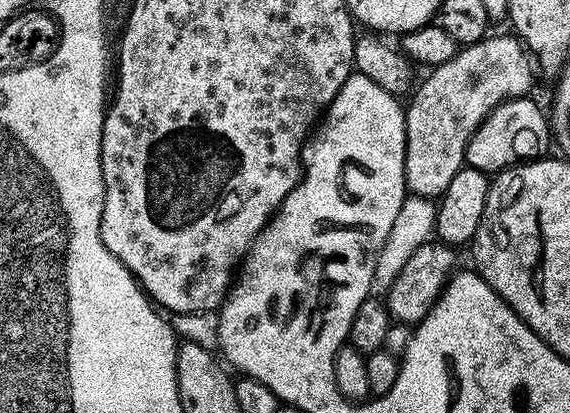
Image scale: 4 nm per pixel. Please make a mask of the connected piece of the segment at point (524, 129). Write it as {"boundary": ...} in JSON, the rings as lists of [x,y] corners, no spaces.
{"boundary":[[[529,96],[513,97],[503,105],[497,105],[494,112],[486,116],[485,123],[470,137],[466,148],[466,165],[478,169],[487,175],[531,159],[542,159],[547,156],[546,148],[551,148],[552,134],[550,122],[544,109]]]}

